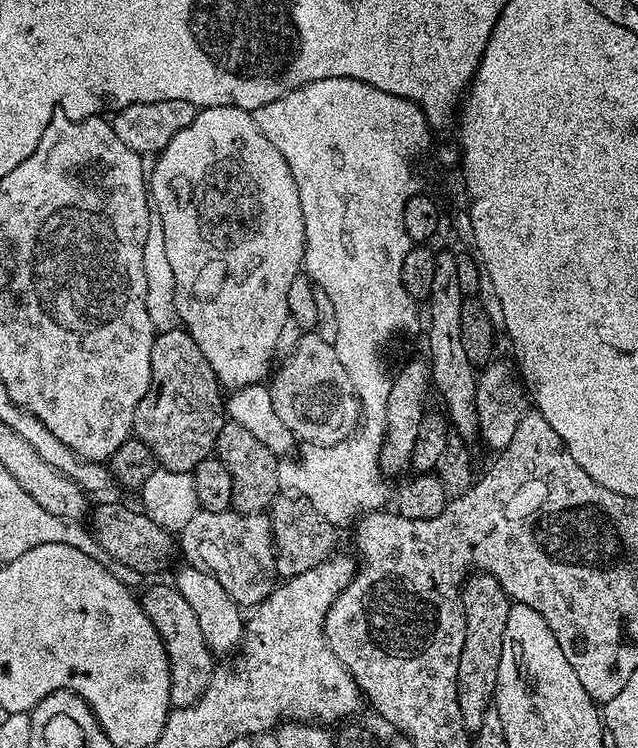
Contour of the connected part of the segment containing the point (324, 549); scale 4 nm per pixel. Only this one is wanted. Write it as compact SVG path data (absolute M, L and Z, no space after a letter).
M280 494L273 500L271 508L266 512L272 527L272 542L276 546L276 574L277 577L287 578L297 576L314 566L337 551L336 532L337 525L331 524L313 504L304 496L295 494Z

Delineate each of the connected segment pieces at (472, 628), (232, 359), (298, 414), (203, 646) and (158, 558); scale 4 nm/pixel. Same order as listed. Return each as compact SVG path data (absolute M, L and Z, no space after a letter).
M477 570L464 582L460 590L459 611L462 613L464 641L458 649L458 702L464 715L464 727L475 730L482 726L482 718L490 711L498 682L498 662L502 662L502 638L506 634L506 614L510 598L500 580L483 570Z
M202 108L197 111L194 122L190 122L186 130L174 134L170 146L163 148L155 160L156 165L150 168L150 204L162 218L167 261L174 270L174 303L184 331L191 334L194 342L198 342L198 350L206 354L210 370L214 370L225 389L235 390L267 381L274 368L272 359L276 360L278 356L278 334L289 318L286 294L290 294L290 282L301 275L304 263L302 202L298 202L298 186L294 186L294 174L290 174L290 166L286 166L286 158L282 158L274 142L270 142L270 138L258 130L251 112L243 112L241 108Z
M315 330L305 331L294 352L283 357L282 364L281 368L279 365L275 369L270 380L272 401L274 410L278 410L278 418L282 418L286 426L290 426L297 441L329 445L345 440L360 422L362 402L354 390L354 382L350 382L350 374L346 374L342 362L338 362L335 343L322 338Z
M171 583L156 584L142 592L142 603L146 618L154 622L154 630L162 638L166 646L166 654L170 664L170 702L173 708L194 706L194 702L206 690L206 686L214 671L214 653L208 649L206 638L202 638L202 626L198 626L198 618L190 607L190 602L178 594Z
M100 504L91 509L90 531L96 537L99 551L109 561L117 560L132 572L160 572L172 560L172 551L178 548L173 533L167 532L158 522L154 522L142 510L136 512L124 504Z

